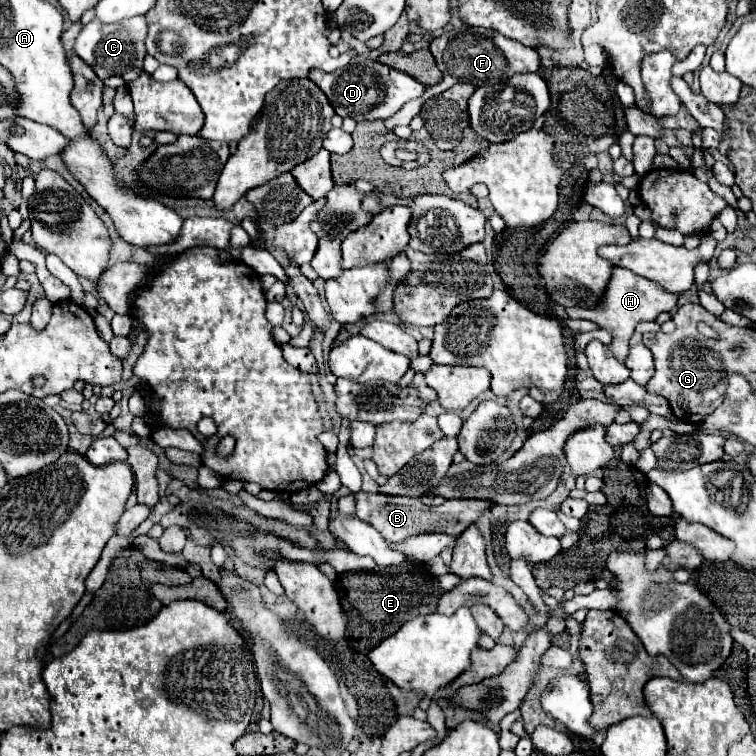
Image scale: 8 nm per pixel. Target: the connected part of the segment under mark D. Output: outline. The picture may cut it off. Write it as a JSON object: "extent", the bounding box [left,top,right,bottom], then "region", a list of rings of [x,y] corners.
{"extent":[308,60,426,122],"region":[[[366,60],[366,64],[362,64],[362,66],[342,68],[342,70],[330,72],[330,74],[326,74],[322,70],[310,70],[308,78],[314,80],[320,86],[320,90],[328,96],[328,100],[338,116],[354,118],[356,122],[390,118],[406,102],[418,100],[426,92],[426,86],[422,82],[418,82],[416,78],[412,78],[400,70],[394,70],[386,64],[380,64],[376,60]]]}

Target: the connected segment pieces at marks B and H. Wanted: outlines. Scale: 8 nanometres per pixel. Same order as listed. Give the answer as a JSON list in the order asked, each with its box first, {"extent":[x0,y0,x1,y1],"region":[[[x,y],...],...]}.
[{"extent":[356,492,490,544],"region":[[[356,492],[356,516],[374,526],[388,542],[400,544],[412,536],[430,534],[430,532],[446,532],[446,534],[462,534],[470,524],[478,520],[478,516],[490,508],[486,500],[446,500],[440,506],[426,506],[418,498],[402,498],[402,496],[386,496],[386,494],[370,494]]]},{"extent":[568,268,678,362],"region":[[[614,268],[610,284],[608,284],[606,294],[604,294],[604,302],[594,310],[568,308],[568,316],[596,322],[600,328],[608,330],[614,336],[610,350],[618,362],[624,362],[624,358],[628,356],[628,340],[630,340],[636,324],[644,322],[644,320],[656,320],[658,314],[676,310],[676,302],[678,302],[678,294],[664,290],[658,282],[642,278],[642,276],[638,276],[626,268]]]}]

